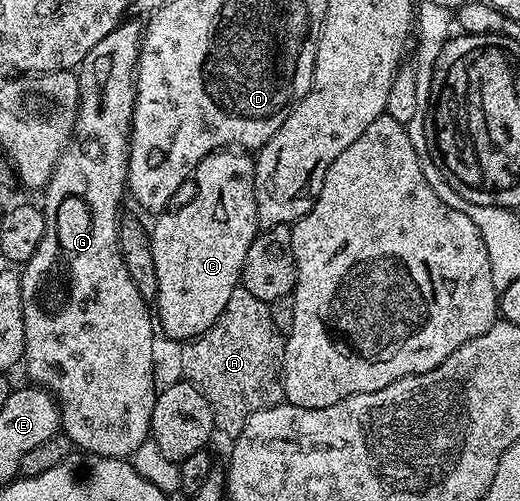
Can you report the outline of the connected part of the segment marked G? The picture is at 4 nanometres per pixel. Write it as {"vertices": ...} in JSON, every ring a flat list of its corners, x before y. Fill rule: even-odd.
{"vertices":[[122,21,116,26,81,62,76,71,77,83,80,86,81,103,77,109,77,123,73,129,73,138,61,153,57,167,47,187,49,203,44,203,45,231,43,240,39,240,39,248,35,248,35,256,24,263,21,275,21,295,23,296,23,328,25,329,25,357,23,367,30,374,32,381,43,390,48,390,57,399,61,407,61,430,73,441,78,451,86,454,98,454,104,458,132,459,133,453,144,442,151,438,151,416,155,412,155,400,159,393,159,385,153,379,153,330,155,334,155,318,151,313,150,303,135,288,135,280,127,272,125,256,121,253,121,235,119,233,119,217,117,218,117,201,127,194,127,179,129,176,129,129,133,123,133,109,137,95,137,57,141,51,142,23]]}

